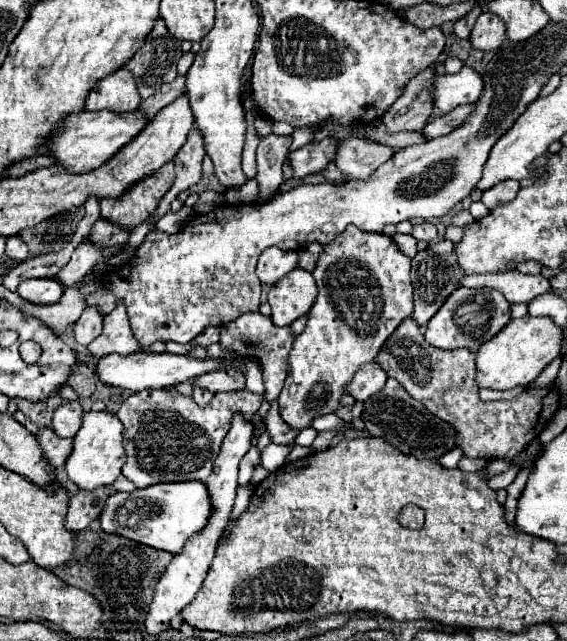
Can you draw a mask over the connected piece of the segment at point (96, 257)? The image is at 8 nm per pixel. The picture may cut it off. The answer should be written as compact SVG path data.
M86 239L74 249L70 263L56 275L56 279L66 287L70 287L78 283L84 275L88 275L100 261L102 261L102 247Z

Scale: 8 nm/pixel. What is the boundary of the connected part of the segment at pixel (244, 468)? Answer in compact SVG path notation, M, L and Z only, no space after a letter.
M252 445L250 451L240 461L240 475L238 475L238 483L240 485L248 485L250 483L256 465L260 465L260 449Z

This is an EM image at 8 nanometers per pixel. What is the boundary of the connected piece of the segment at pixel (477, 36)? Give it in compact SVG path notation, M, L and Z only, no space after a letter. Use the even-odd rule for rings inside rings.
M484 11L476 19L476 25L470 33L470 43L478 51L494 51L504 43L504 31L504 21L498 15Z

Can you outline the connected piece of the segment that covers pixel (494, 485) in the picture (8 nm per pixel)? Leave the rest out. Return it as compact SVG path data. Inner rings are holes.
M512 467L512 469L510 469L510 471L506 471L506 473L494 475L494 477L488 481L488 486L494 491L506 489L506 487L508 487L510 483L514 481L516 473L518 473L518 467Z

